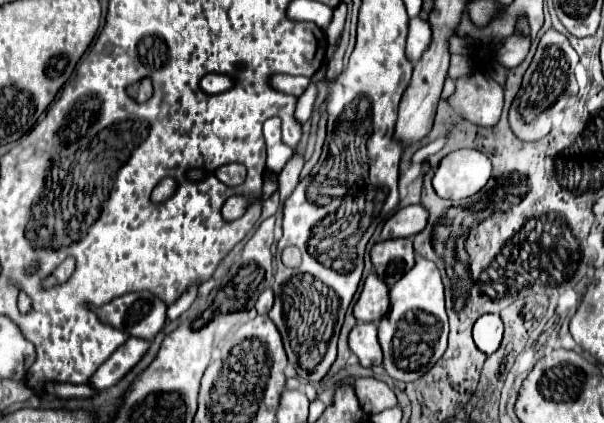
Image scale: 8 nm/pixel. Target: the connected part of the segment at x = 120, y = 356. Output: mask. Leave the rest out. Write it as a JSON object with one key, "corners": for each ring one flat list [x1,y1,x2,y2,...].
{"corners":[[129,337,89,379,89,387,93,389,107,389,111,385,115,385,147,351,149,341,145,339,137,339,137,337]]}

